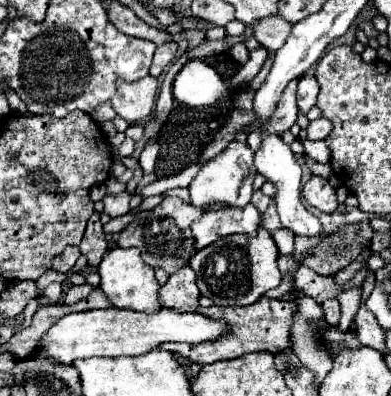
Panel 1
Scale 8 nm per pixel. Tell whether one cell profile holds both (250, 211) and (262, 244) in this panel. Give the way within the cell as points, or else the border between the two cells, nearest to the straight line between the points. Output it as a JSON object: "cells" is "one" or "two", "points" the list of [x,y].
{"cells":"two","points":[[197,251],[229,235],[254,235],[261,226]]}

